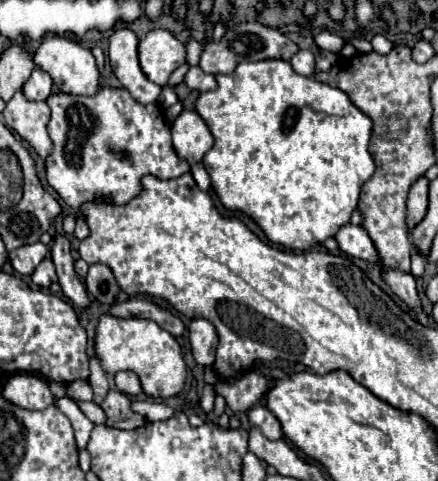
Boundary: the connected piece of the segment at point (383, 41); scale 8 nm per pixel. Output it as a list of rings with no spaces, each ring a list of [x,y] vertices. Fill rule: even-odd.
[[[374,35],[372,47],[374,47],[374,51],[380,53],[380,55],[386,55],[388,51],[392,51],[392,43],[390,43],[384,35]]]

